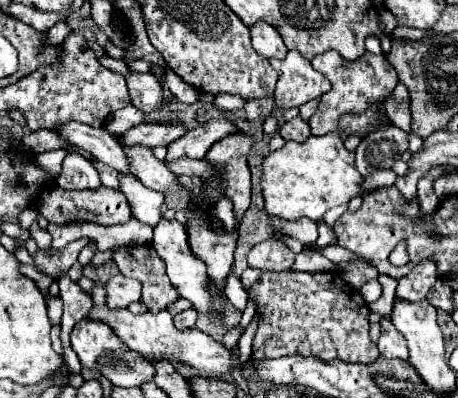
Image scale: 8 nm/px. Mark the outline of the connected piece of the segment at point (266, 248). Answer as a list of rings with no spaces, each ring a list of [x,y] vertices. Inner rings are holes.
[[[281,239],[263,241],[255,245],[247,255],[249,267],[257,267],[263,271],[287,271],[291,269],[293,261],[295,253]]]

